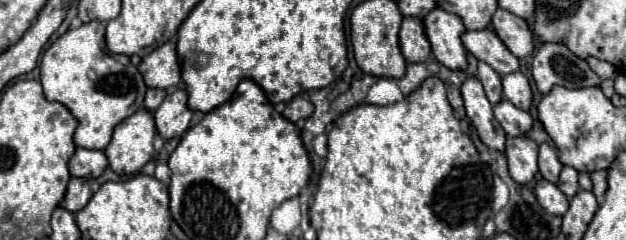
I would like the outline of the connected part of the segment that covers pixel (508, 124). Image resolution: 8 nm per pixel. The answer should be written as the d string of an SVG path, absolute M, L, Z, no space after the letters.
M500 99L494 105L494 117L496 121L502 125L502 129L512 135L512 137L520 137L526 135L532 127L532 117L530 113L518 109L516 105L512 105L508 99Z

